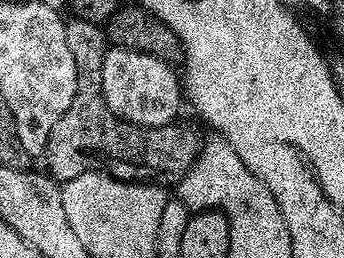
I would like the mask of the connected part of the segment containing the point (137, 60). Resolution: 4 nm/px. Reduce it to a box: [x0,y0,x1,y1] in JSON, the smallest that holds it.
[101,46,181,127]

